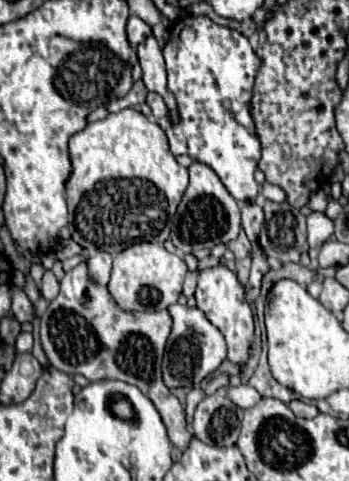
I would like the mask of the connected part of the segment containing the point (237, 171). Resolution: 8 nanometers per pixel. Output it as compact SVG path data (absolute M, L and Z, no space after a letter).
M186 16L172 24L170 40L164 46L164 58L166 58L166 70L168 70L168 90L176 98L178 118L172 120L168 116L164 98L156 92L148 94L146 104L152 108L154 122L166 132L170 142L170 152L174 156L188 154L192 160L210 166L238 202L254 200L258 194L254 172L260 160L260 140L254 132L254 122L248 112L248 98L260 66L260 58L252 50L250 42L240 32L228 26L220 26L212 22L208 16Z

